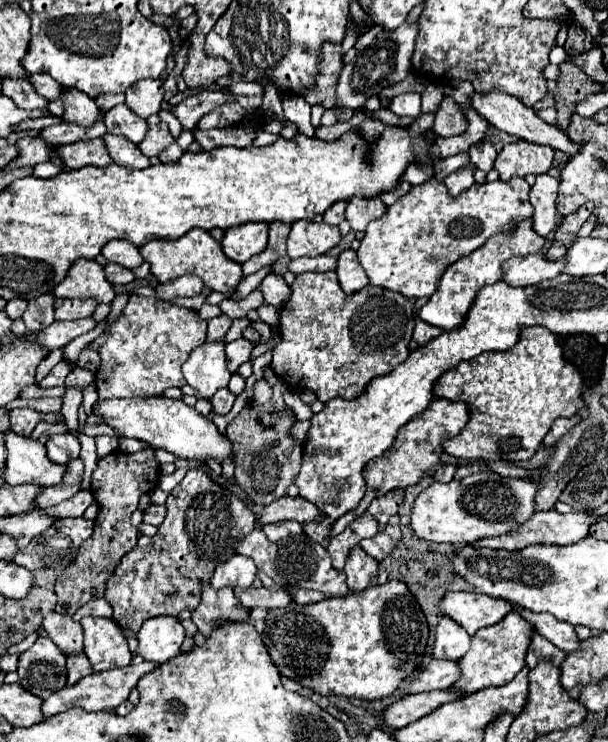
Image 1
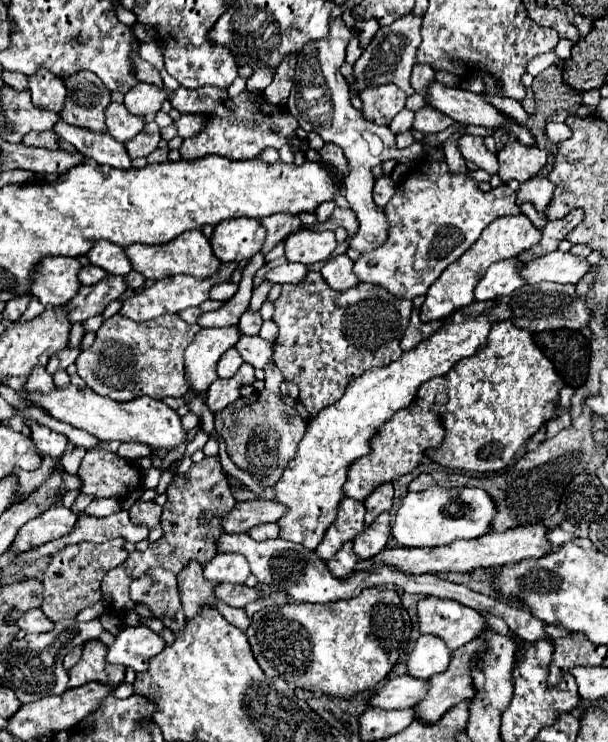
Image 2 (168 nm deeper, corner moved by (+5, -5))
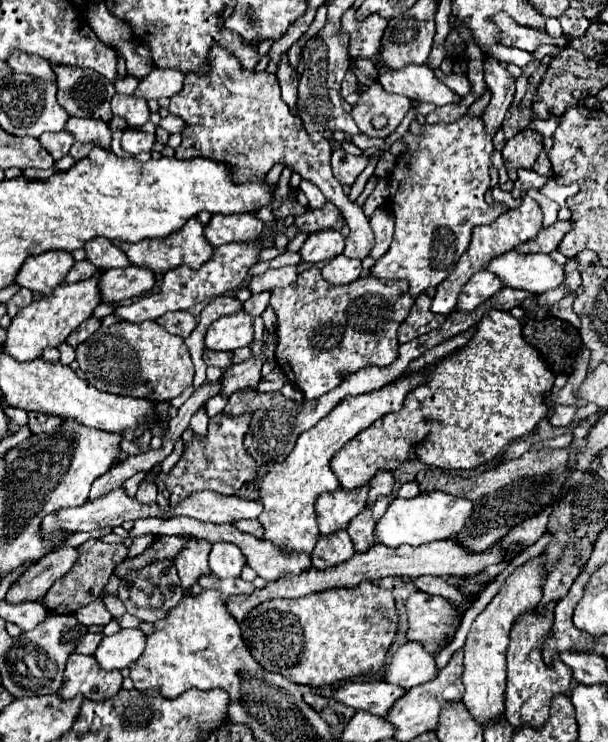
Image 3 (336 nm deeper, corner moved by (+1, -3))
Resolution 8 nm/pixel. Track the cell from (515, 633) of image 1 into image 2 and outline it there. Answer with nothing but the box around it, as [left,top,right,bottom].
[412,640,482,724]

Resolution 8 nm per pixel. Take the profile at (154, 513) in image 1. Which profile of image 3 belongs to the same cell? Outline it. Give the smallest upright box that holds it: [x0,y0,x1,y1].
[136,480,158,504]

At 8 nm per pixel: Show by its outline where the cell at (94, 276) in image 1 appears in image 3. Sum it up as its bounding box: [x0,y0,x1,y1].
[16,250,74,296]

